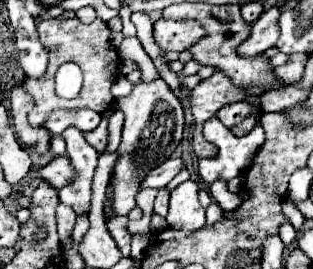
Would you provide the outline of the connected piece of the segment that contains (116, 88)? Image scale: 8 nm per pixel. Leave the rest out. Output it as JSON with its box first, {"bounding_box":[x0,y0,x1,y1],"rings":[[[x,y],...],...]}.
{"bounding_box":[111,76,134,98],"rings":[[[120,76],[115,79],[111,86],[111,92],[114,98],[120,98],[128,95],[134,87],[134,84],[129,82],[126,77]]]}

